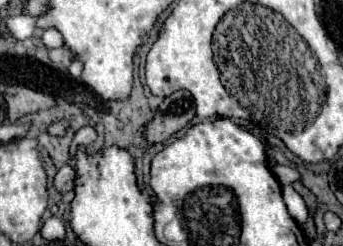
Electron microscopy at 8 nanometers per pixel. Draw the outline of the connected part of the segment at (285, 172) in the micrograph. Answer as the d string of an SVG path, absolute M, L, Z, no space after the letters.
M275 165L275 167L273 167L273 173L277 175L277 179L279 179L283 185L293 183L293 181L297 181L297 179L301 177L295 167L285 167L285 165Z

